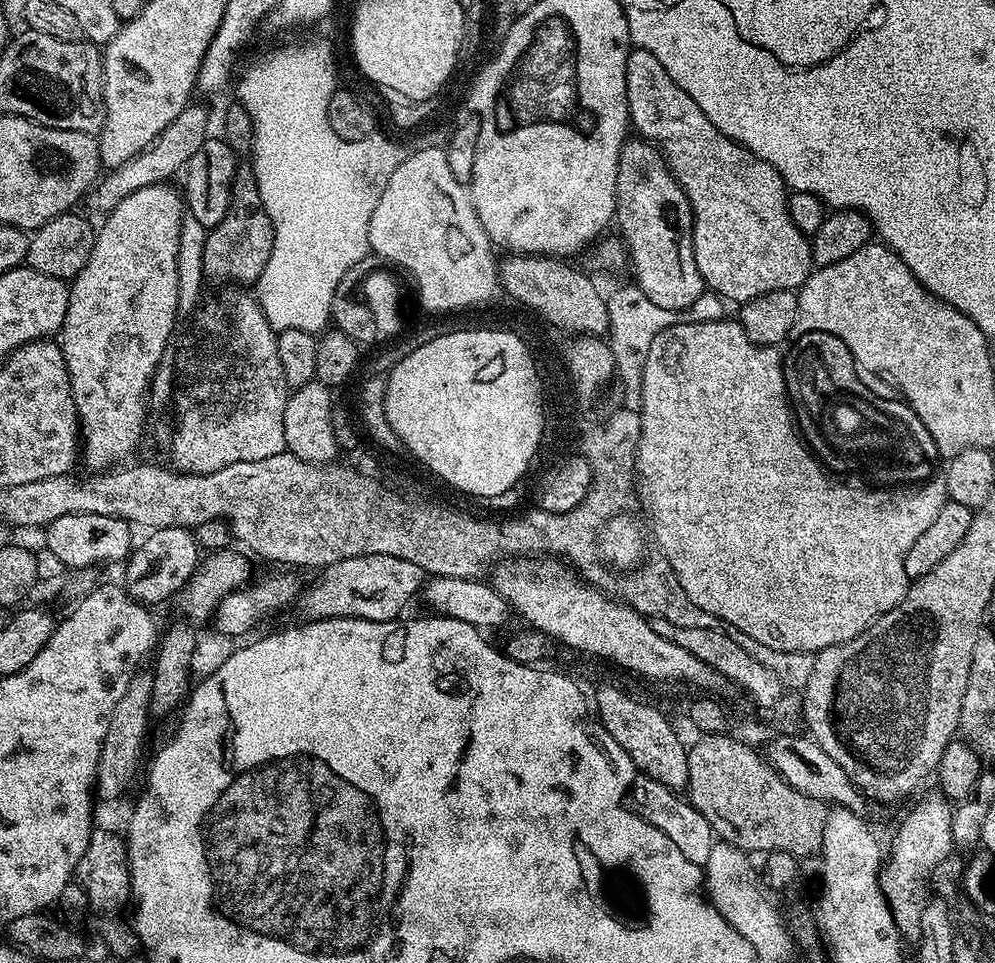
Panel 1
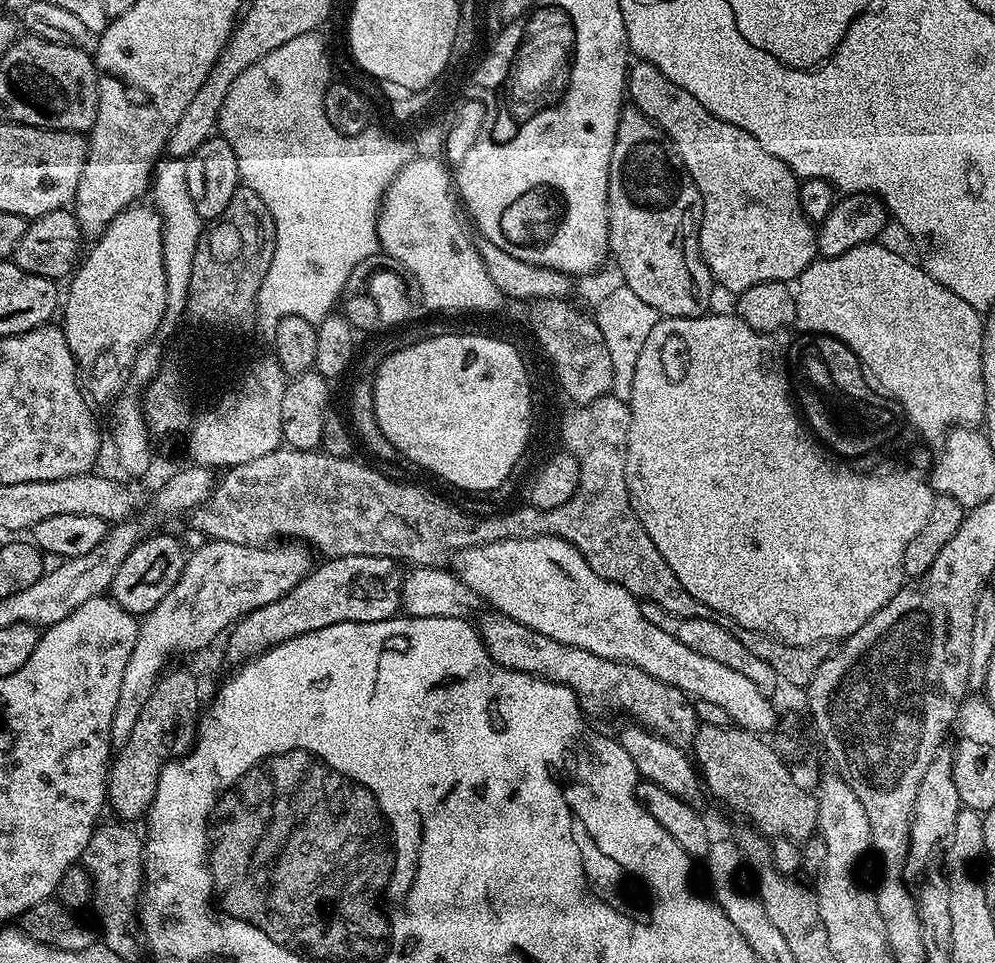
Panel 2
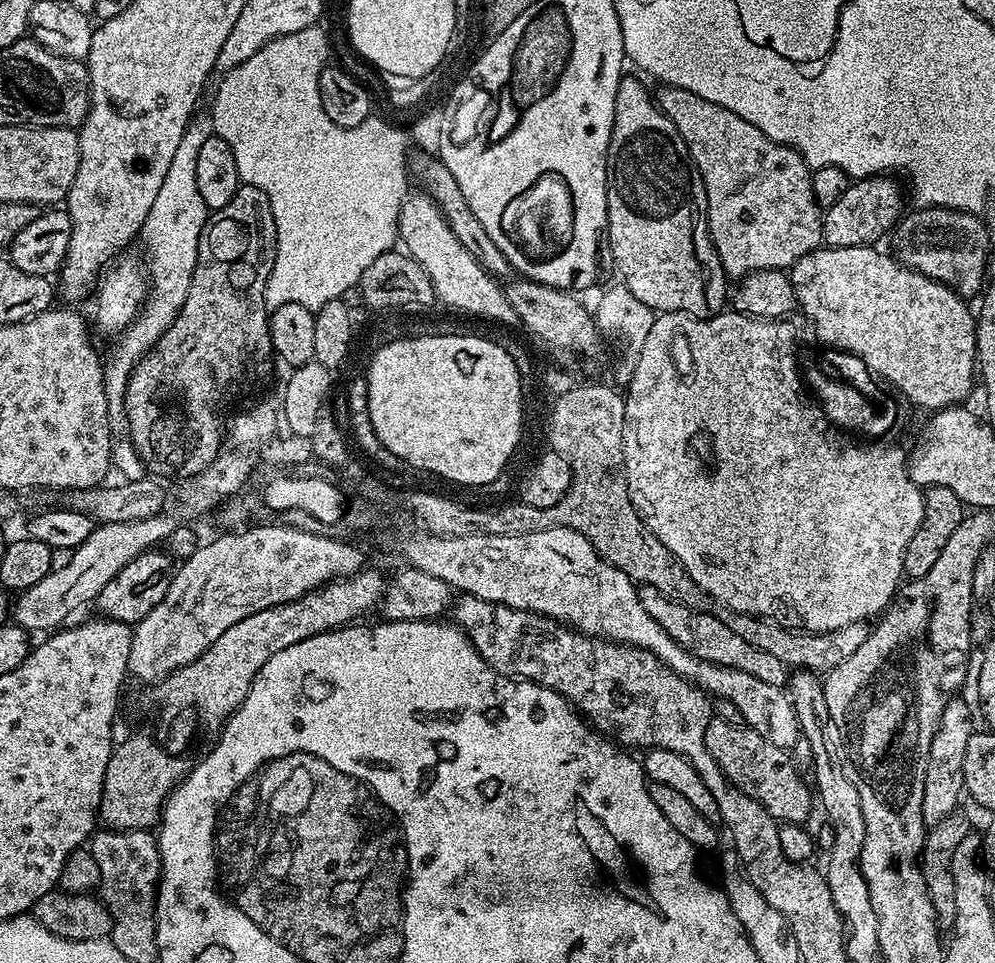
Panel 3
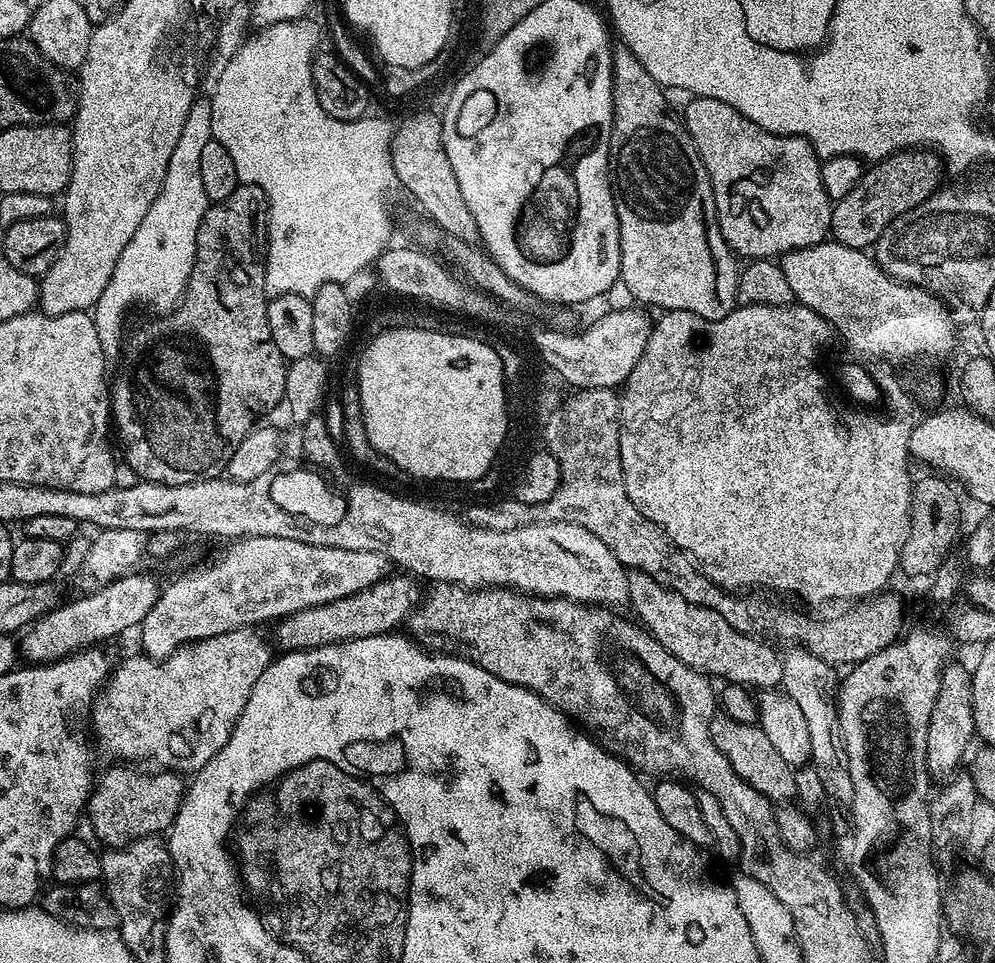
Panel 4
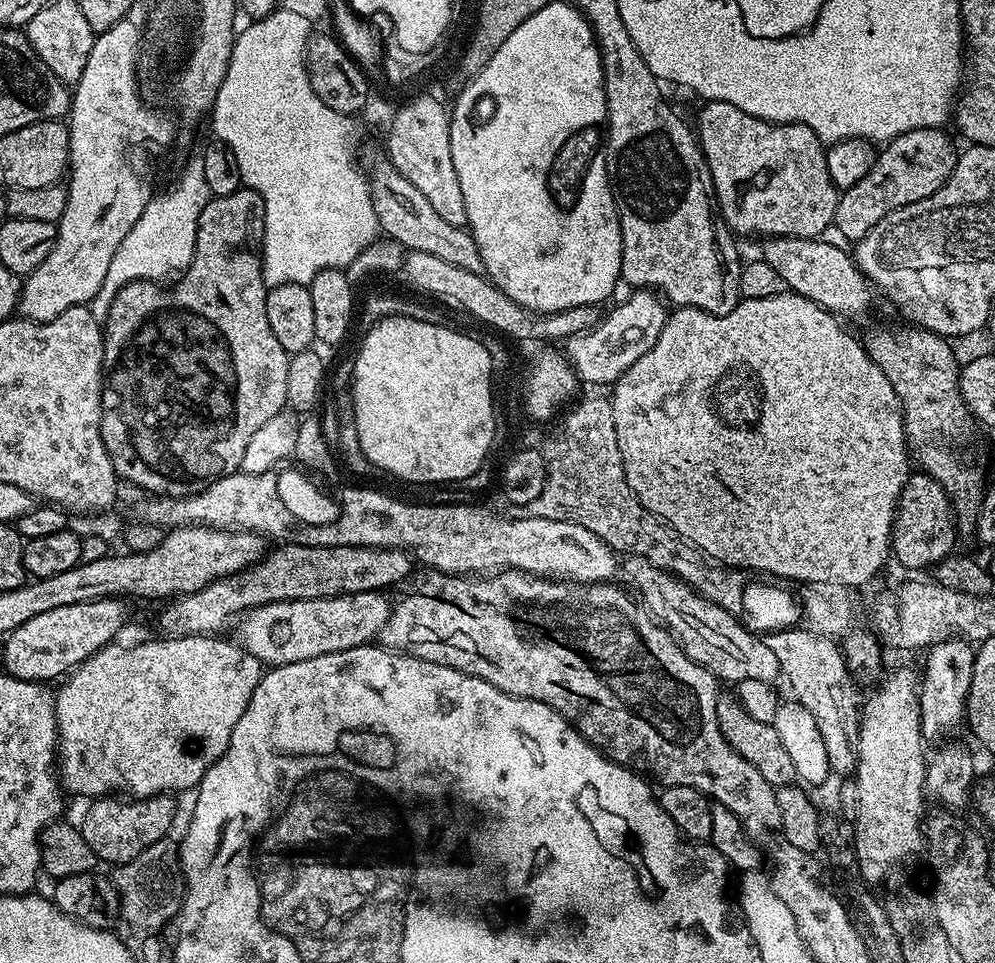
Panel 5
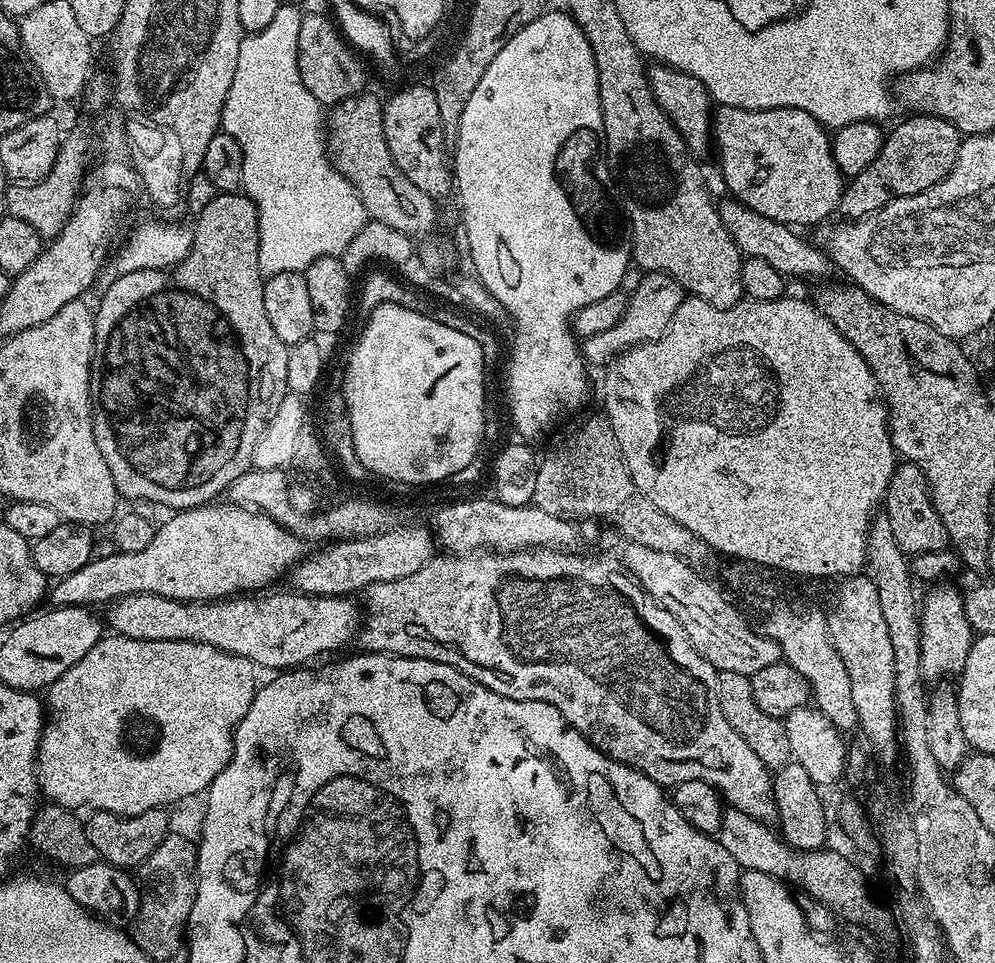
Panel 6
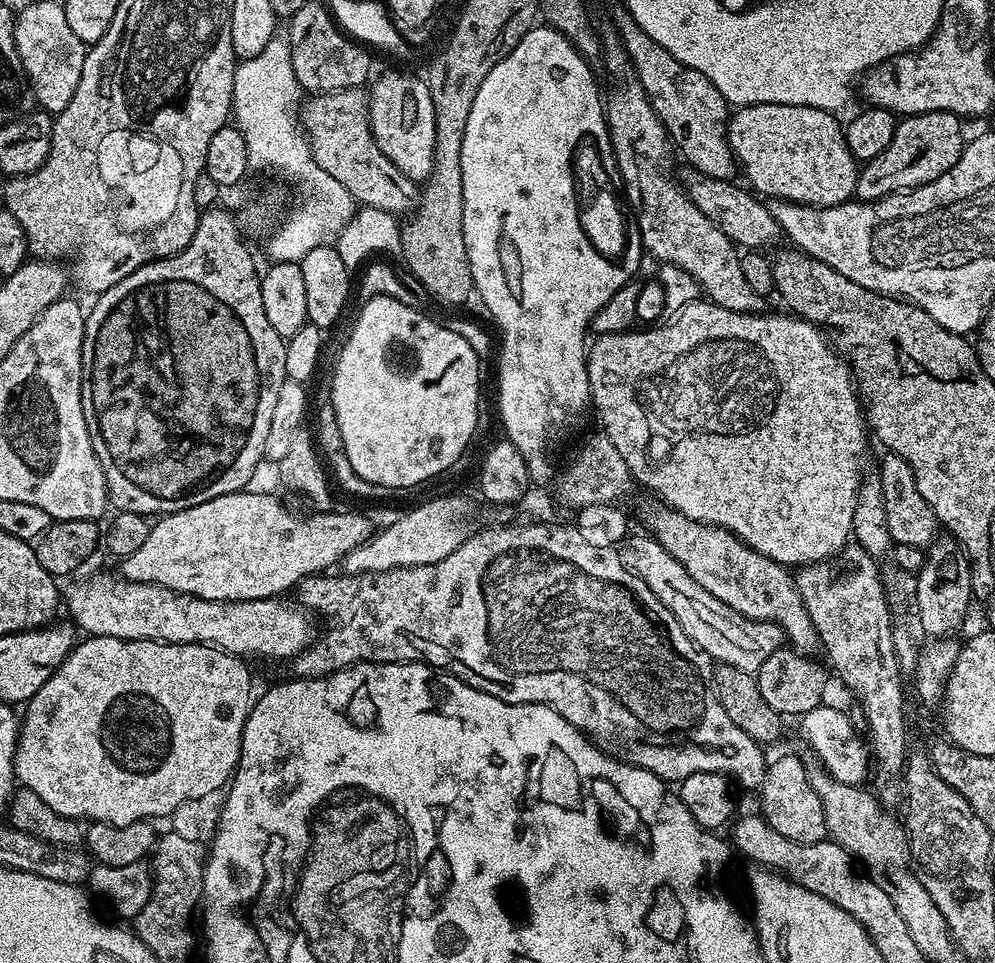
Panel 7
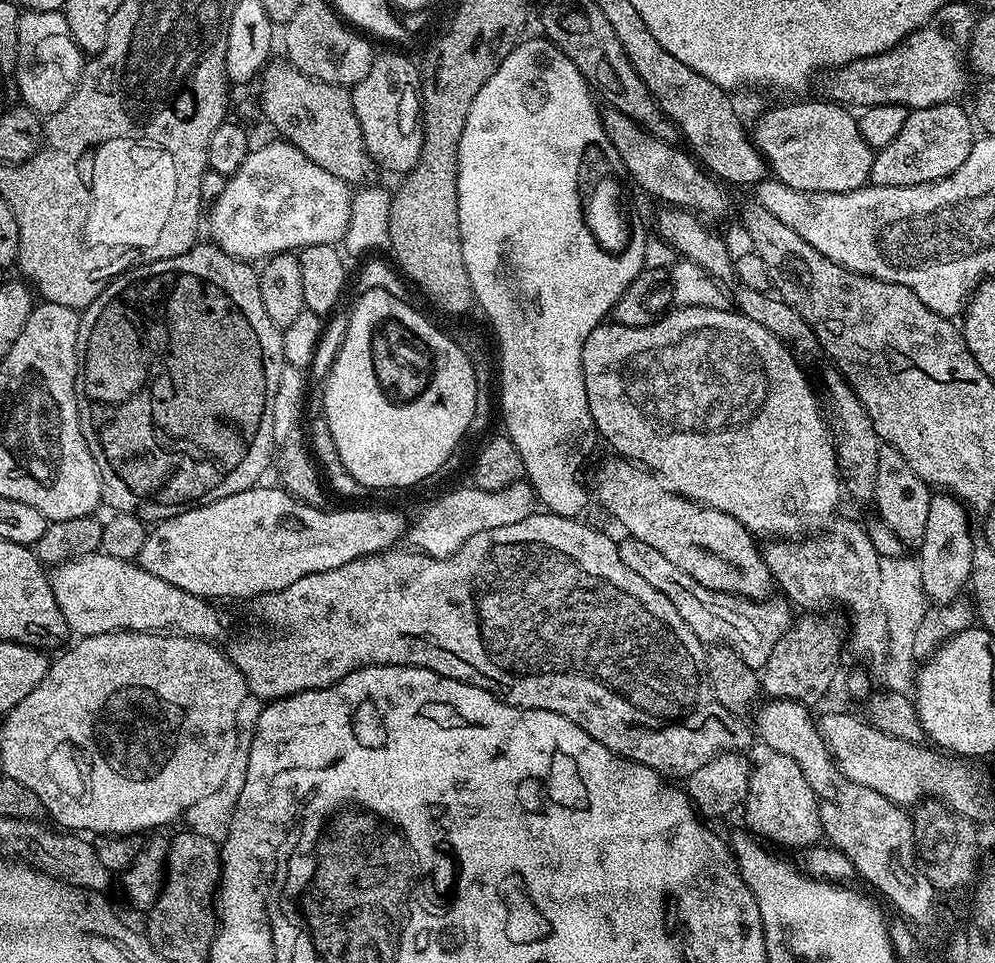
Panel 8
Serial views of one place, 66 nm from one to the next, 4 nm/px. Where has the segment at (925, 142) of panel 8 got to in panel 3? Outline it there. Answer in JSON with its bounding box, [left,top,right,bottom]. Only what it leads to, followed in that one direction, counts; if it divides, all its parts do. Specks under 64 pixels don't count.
[823,176,906,248]

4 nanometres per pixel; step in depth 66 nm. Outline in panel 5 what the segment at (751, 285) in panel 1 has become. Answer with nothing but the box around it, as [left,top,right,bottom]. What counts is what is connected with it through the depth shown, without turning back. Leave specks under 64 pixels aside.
[694,100,840,240]

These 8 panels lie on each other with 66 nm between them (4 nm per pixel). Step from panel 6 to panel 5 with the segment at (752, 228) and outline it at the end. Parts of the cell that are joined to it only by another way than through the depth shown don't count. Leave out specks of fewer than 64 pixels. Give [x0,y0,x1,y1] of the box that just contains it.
[762,236,873,318]

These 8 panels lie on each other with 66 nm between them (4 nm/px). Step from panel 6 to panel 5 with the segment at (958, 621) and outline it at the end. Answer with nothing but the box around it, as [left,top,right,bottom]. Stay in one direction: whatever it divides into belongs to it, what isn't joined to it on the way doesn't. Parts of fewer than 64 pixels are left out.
[920,638,976,742]

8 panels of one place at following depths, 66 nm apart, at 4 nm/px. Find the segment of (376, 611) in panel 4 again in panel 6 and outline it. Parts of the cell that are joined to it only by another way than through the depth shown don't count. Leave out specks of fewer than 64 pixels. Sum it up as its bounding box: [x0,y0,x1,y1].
[106,590,362,670]

